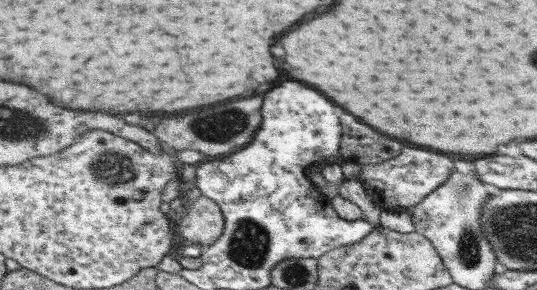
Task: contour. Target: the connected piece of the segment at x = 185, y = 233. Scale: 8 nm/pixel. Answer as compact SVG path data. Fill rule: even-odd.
M201 194L184 212L178 228L185 244L197 243L206 249L222 237L225 226L220 205Z

